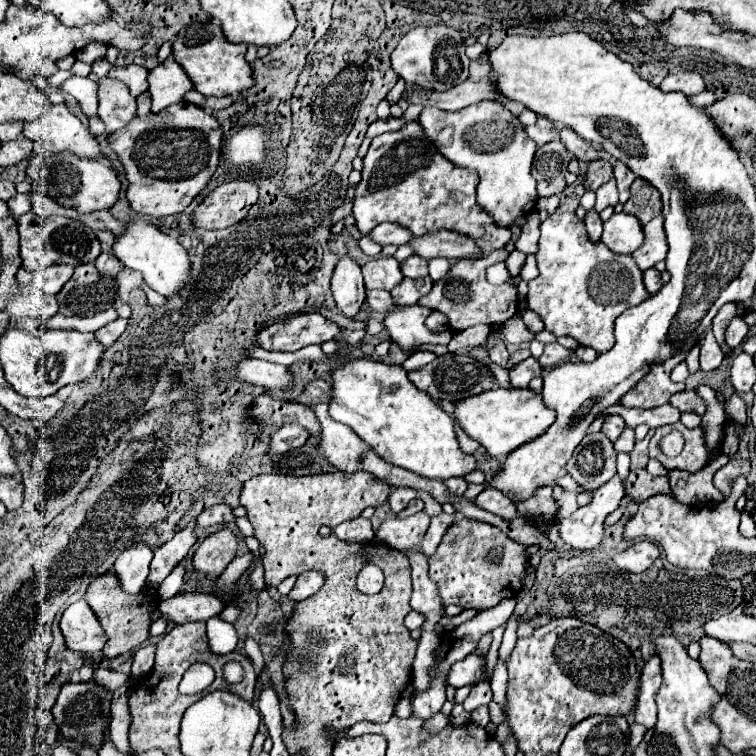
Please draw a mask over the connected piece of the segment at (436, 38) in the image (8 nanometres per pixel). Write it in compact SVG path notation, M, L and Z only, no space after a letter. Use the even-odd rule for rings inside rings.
M444 24L412 28L402 36L396 50L392 52L394 72L402 76L406 84L420 84L430 90L446 90L464 82L468 78L468 64L470 60L466 56L466 46L460 32Z

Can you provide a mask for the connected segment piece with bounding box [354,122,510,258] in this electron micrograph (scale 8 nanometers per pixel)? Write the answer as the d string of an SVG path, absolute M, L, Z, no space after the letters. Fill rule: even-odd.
M410 122L398 132L386 132L372 140L368 154L364 156L362 180L356 186L356 194L354 194L356 228L362 234L366 234L380 222L394 222L394 224L400 224L406 230L410 230L414 236L426 236L430 232L438 232L444 228L444 230L452 230L452 232L464 234L470 240L474 240L476 246L480 248L476 258L484 258L490 252L506 246L506 242L510 240L510 230L492 224L492 218L482 208L478 208L478 204L474 202L476 186L478 186L476 172L458 168L450 160L440 156L436 146L424 136L420 124Z

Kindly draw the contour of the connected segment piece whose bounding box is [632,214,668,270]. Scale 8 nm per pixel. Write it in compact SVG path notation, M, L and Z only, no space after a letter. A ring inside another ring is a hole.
M658 214L644 226L644 244L632 254L640 270L652 268L656 262L666 258L668 244L666 244L666 234L664 234L664 216Z

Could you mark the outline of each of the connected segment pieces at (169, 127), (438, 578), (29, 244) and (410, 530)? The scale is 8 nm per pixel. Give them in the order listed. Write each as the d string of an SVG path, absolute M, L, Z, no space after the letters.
M148 92L140 94L136 100L136 120L132 120L128 128L112 132L108 138L110 148L118 154L120 162L126 168L126 176L130 182L126 198L132 210L144 216L162 218L178 214L210 182L210 176L214 174L220 158L222 128L218 126L214 116L188 102L174 104L172 108L164 108L164 112L154 114L150 110Z
M462 518L444 532L438 550L428 562L430 578L436 582L444 606L456 604L464 610L484 610L522 590L520 576L524 572L526 546L514 542L496 526Z
M34 212L24 214L18 218L18 232L20 232L20 256L22 256L22 266L30 272L38 272L50 264L88 264L98 258L100 250L100 240L96 234L86 228L84 222L72 220L66 216L52 216L52 218L42 218Z
M422 510L408 518L388 518L376 532L378 538L386 540L390 548L398 550L416 550L420 544L420 536L428 530L430 516Z

